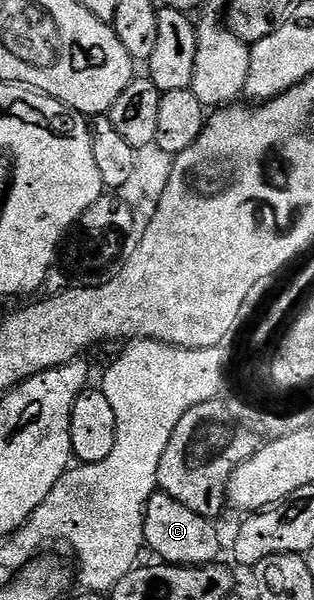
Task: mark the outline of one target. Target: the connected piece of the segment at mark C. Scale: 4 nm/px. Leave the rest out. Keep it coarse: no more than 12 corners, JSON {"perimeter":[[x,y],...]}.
{"perimeter":[[156,492],[143,540],[173,566],[209,566],[219,554],[212,519]]}

